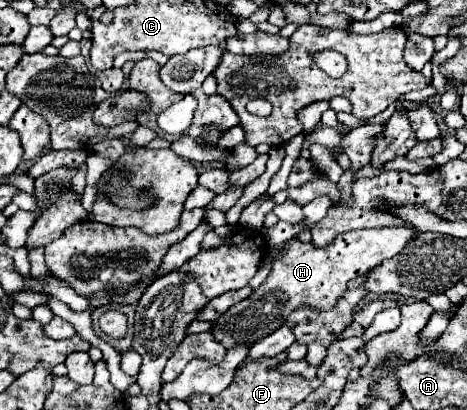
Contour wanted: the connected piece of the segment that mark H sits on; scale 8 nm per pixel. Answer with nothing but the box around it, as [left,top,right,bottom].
[212,226,414,348]

